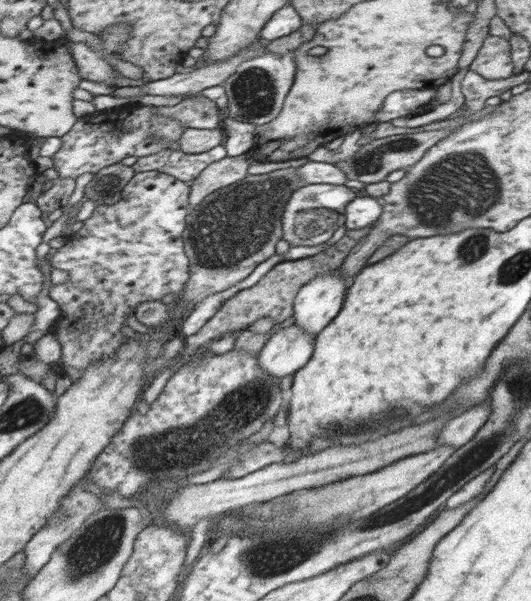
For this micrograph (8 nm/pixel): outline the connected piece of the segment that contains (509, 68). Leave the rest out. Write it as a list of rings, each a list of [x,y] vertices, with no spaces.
[[[487,34],[469,70],[477,72],[488,80],[510,78],[514,75],[514,63],[510,57],[508,41],[503,37]]]

